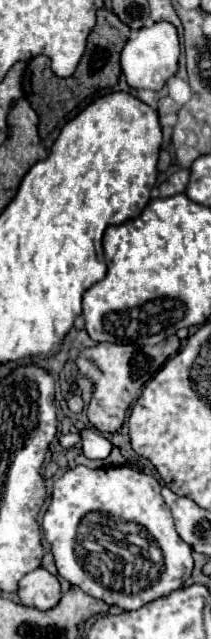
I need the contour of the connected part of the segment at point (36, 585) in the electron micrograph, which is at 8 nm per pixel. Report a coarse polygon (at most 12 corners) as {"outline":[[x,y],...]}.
{"outline":[[45,568],[25,574],[19,598],[25,606],[53,608],[59,580]]}

